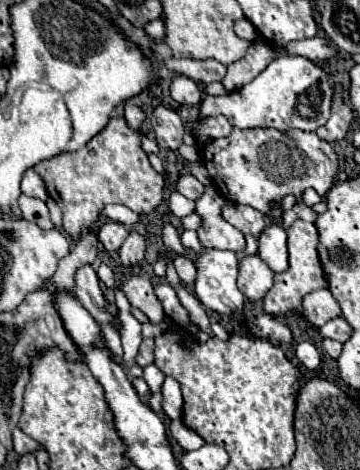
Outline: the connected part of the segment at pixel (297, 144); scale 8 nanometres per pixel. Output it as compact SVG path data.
M233 129L231 135L205 145L203 163L227 201L249 205L261 213L267 213L273 203L281 203L287 195L293 195L297 203L301 203L305 189L315 189L325 197L337 175L337 155L333 147L315 133L301 129Z

